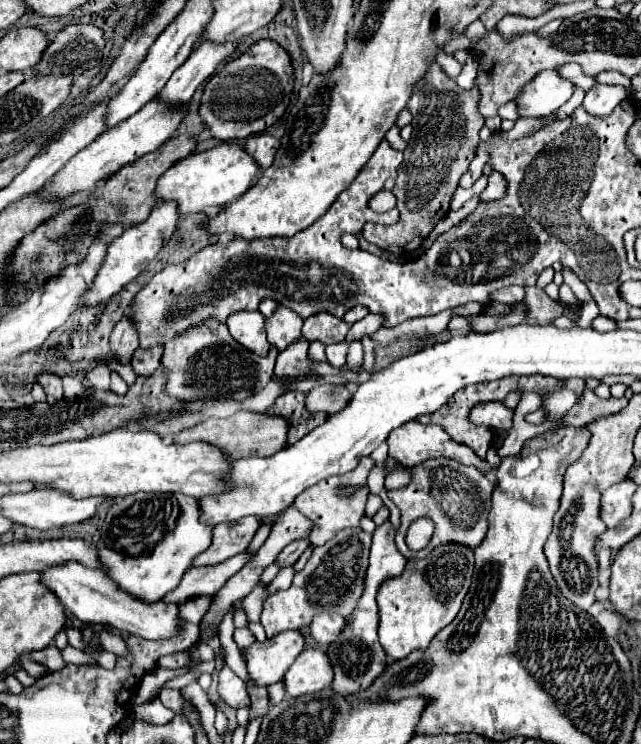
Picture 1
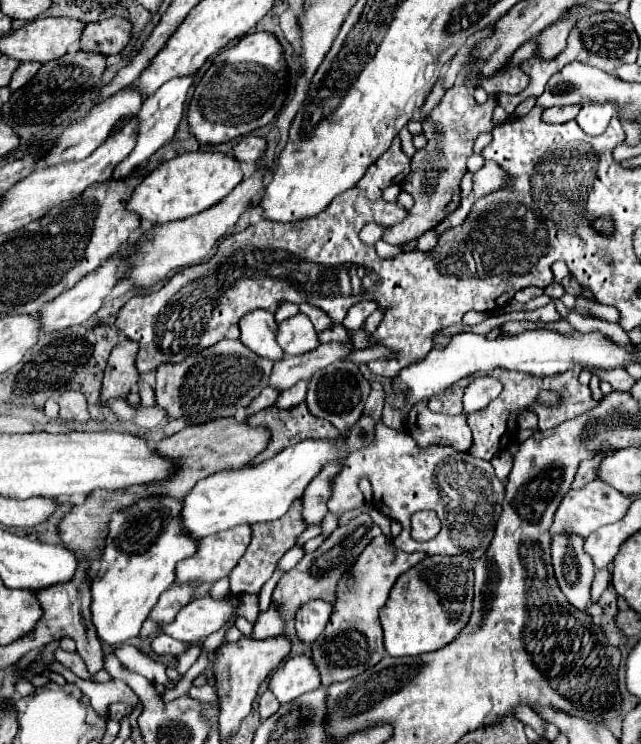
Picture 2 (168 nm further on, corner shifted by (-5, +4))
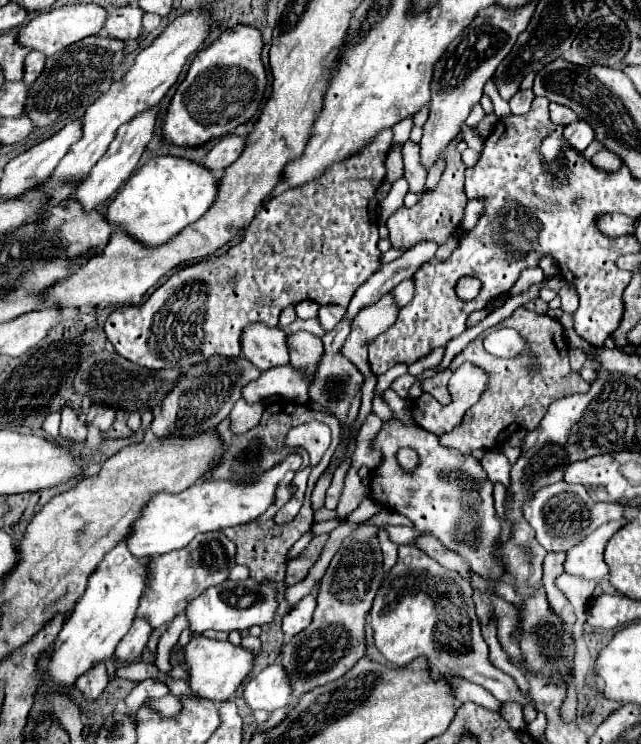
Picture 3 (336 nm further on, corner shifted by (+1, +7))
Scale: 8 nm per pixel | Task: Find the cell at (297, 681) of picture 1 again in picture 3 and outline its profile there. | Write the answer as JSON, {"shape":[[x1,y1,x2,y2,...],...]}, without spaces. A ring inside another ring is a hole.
{"shape":[[275,662,259,672,253,680,249,680,243,696,251,710,263,708,267,712,273,712,287,706,291,692,293,690,289,684,289,676,285,676,285,668,281,668,281,662]]}

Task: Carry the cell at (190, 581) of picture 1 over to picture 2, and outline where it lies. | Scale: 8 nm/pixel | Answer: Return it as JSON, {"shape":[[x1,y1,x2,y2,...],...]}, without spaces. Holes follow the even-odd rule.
{"shape":[[173,583,157,601,157,605,151,609,149,617,145,619,139,637,141,639,149,639,161,633,161,627,171,623,175,619,175,615,179,613,181,607,185,607,191,601,193,591,197,589,197,585,187,585,187,587,179,587,177,583]]}

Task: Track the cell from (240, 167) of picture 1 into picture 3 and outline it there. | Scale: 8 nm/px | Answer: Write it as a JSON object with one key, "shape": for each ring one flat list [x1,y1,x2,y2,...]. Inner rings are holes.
{"shape":[[155,156,149,162,145,162,131,176,131,180,127,180,127,184,117,192,117,196,109,202,105,218,111,224,123,228,129,236,143,242,145,246,161,246,169,242,175,234,179,234,185,226,199,220,211,208,215,196,217,196,217,178,207,168,201,168,201,162,193,162,177,156]]}

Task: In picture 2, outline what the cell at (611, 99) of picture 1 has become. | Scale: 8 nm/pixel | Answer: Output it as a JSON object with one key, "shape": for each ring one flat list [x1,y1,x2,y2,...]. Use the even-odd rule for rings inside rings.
{"shape":[[589,103,587,107,581,107,575,121,587,135,599,137,607,129,613,115,615,115,615,107,611,107,611,103,603,103,603,107,599,107,597,103]]}

